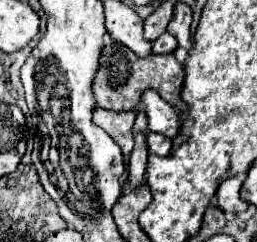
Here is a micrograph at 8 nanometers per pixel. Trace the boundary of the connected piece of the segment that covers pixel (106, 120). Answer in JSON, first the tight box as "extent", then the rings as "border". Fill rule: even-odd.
{"extent":[93,109,135,155],"border":[[[95,109],[93,113],[93,121],[95,125],[99,125],[101,129],[105,129],[107,133],[121,133],[121,141],[119,147],[123,151],[123,155],[129,155],[133,151],[133,123],[135,123],[135,113],[133,111],[105,111],[105,109]]]}

